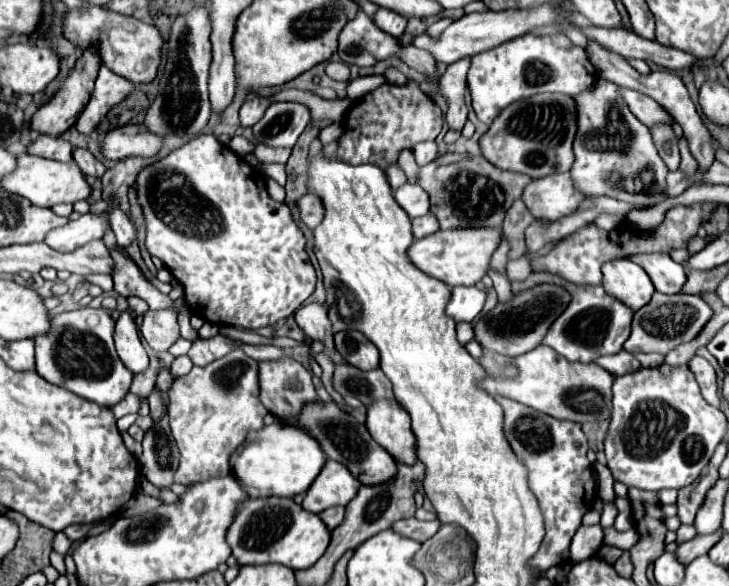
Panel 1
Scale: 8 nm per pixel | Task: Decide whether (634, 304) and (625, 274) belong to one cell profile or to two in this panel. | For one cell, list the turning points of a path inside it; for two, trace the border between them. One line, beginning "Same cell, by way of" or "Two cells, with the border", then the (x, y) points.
Same cell, by way of (633, 289)

